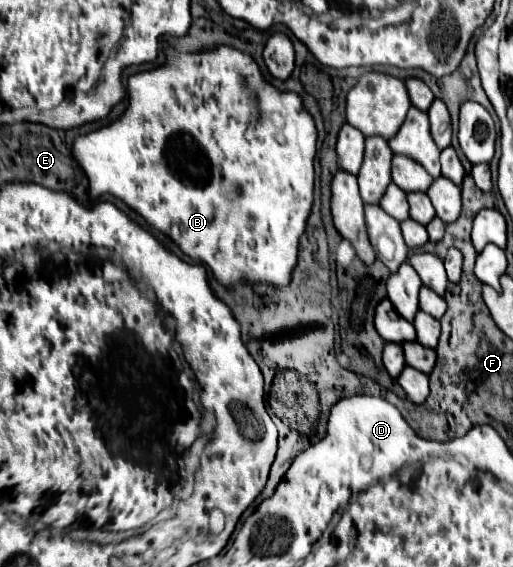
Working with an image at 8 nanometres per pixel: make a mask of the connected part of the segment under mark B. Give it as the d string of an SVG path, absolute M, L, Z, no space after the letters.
M165 44L163 54L165 54L163 66L129 76L127 80L129 104L115 122L91 134L75 138L73 152L75 152L75 160L79 160L79 166L85 170L89 178L89 198L96 201L101 194L113 194L115 198L121 198L131 210L141 214L149 226L169 236L183 254L209 266L215 280L225 288L233 288L237 284L247 284L247 286L269 284L275 288L285 288L287 284L291 284L293 268L297 268L299 238L303 236L303 230L307 230L307 220L313 208L313 188L315 188L313 160L317 154L317 136L319 136L313 116L309 114L309 110L303 104L303 98L297 92L279 92L265 78L265 72L259 68L259 64L251 54L241 52L229 44L217 44L201 52L183 52L177 46Z

